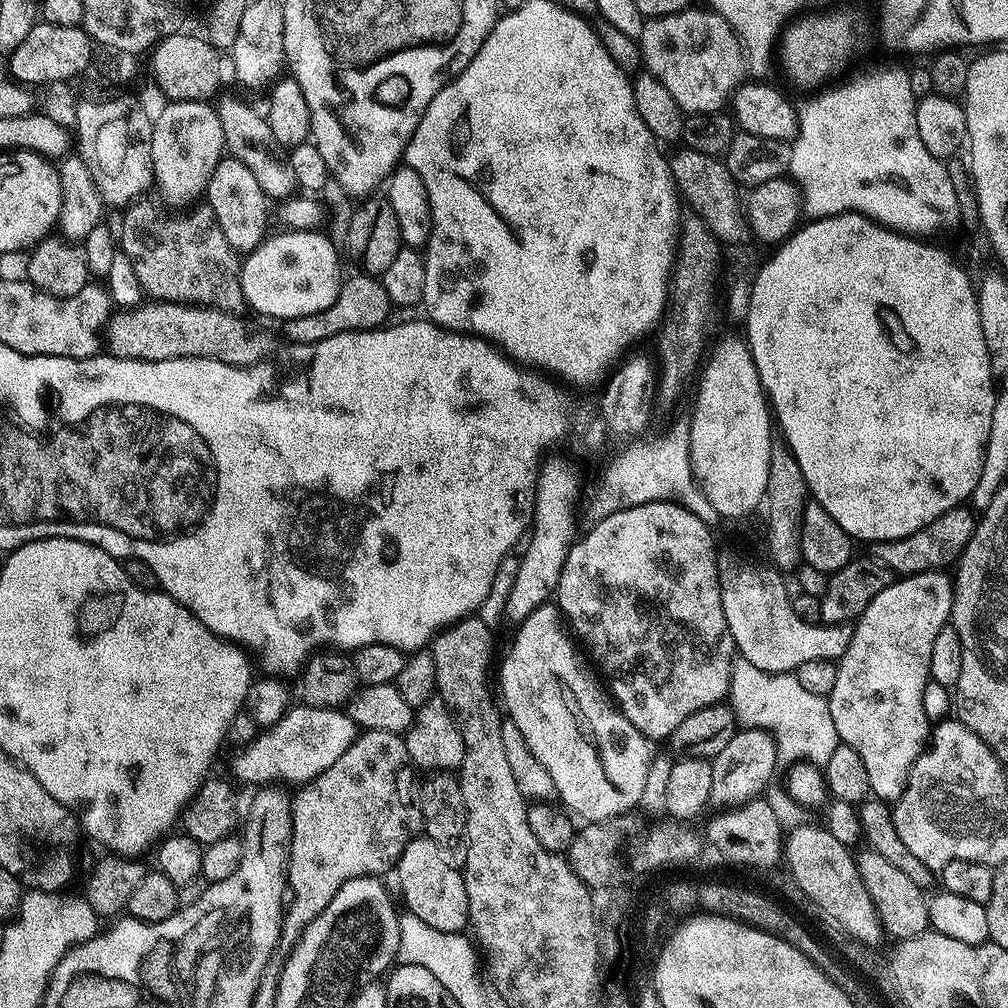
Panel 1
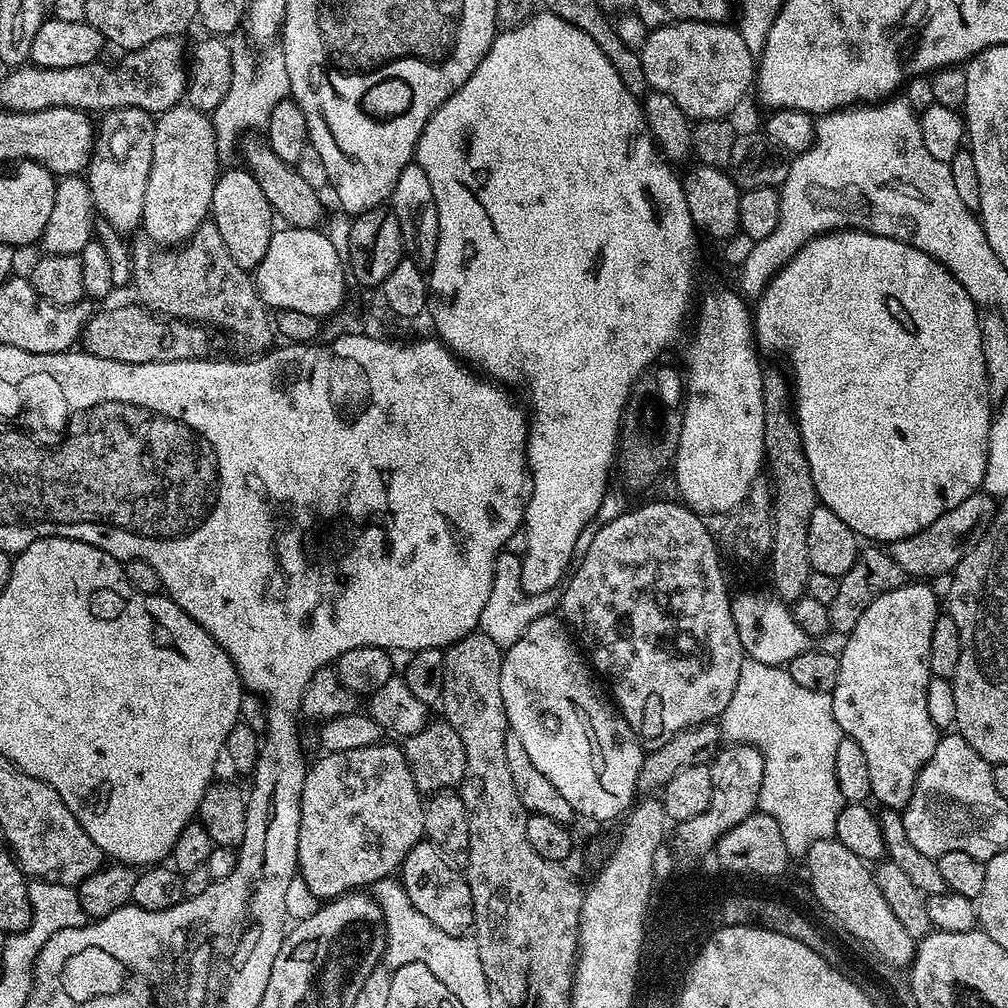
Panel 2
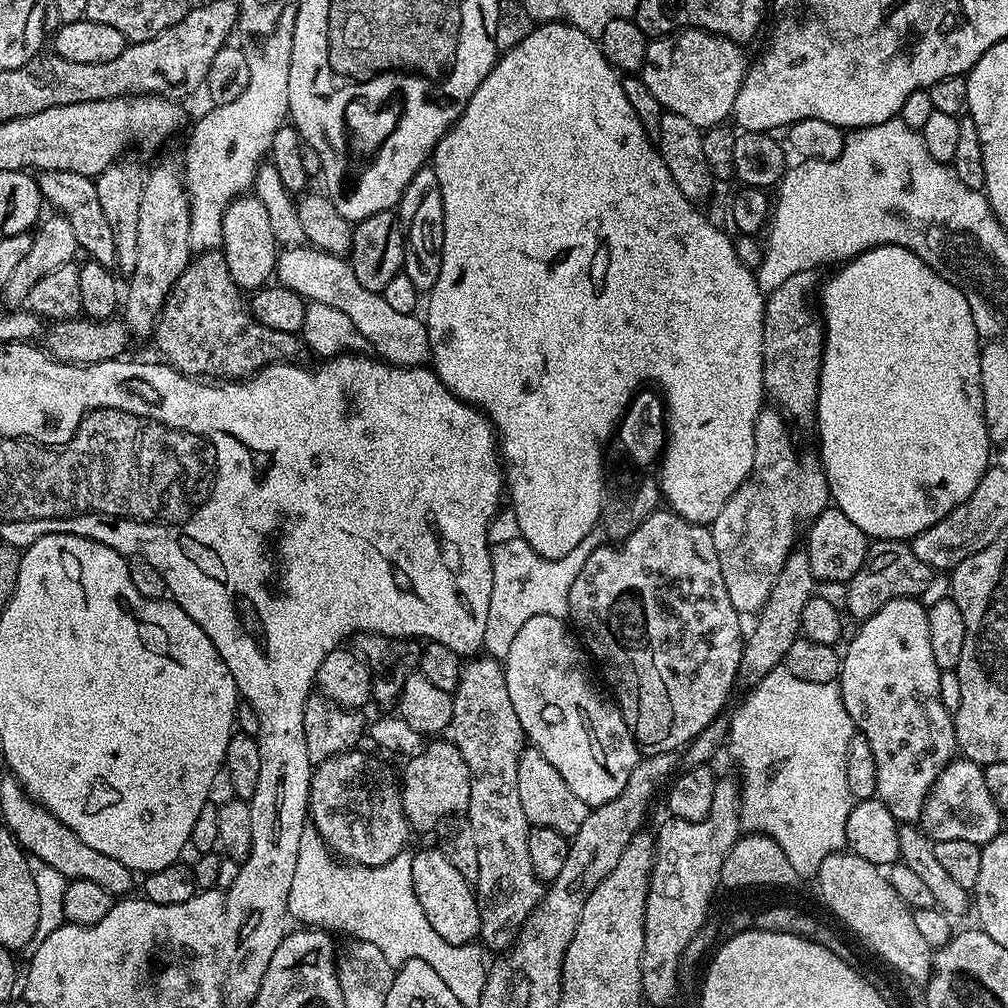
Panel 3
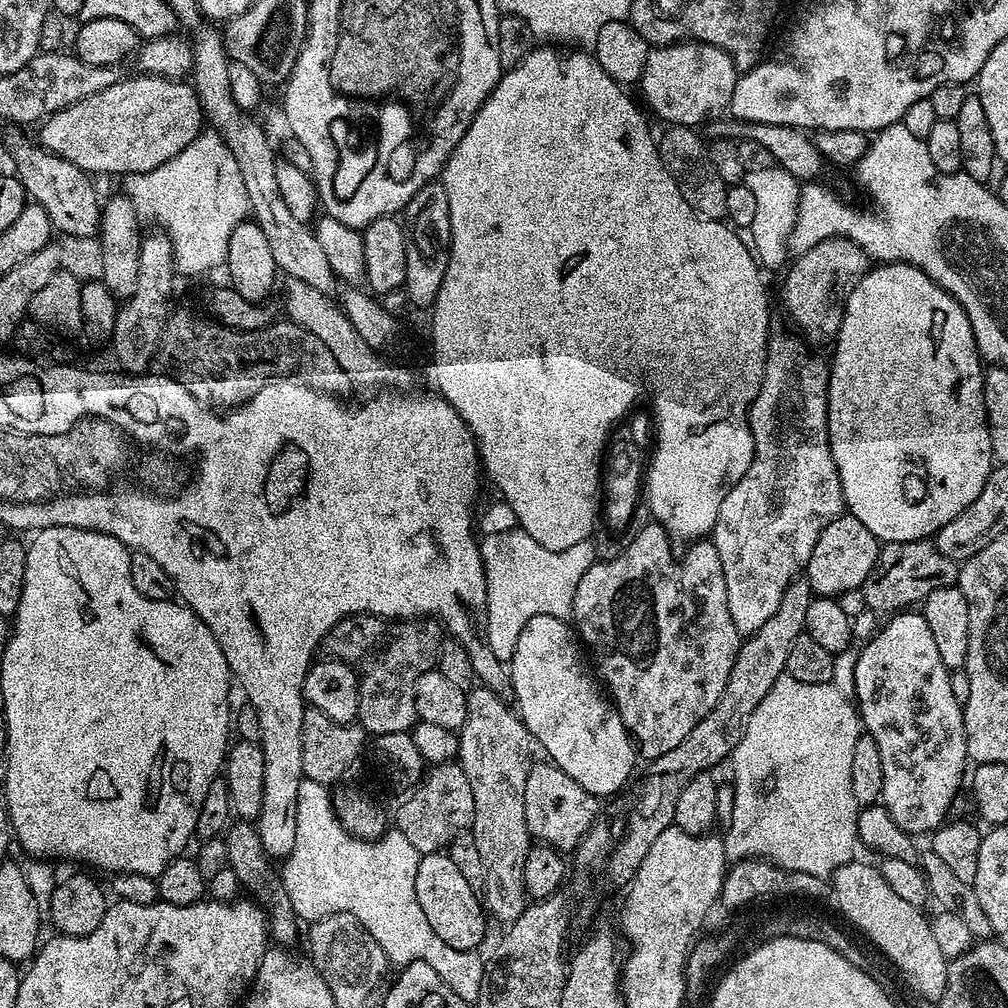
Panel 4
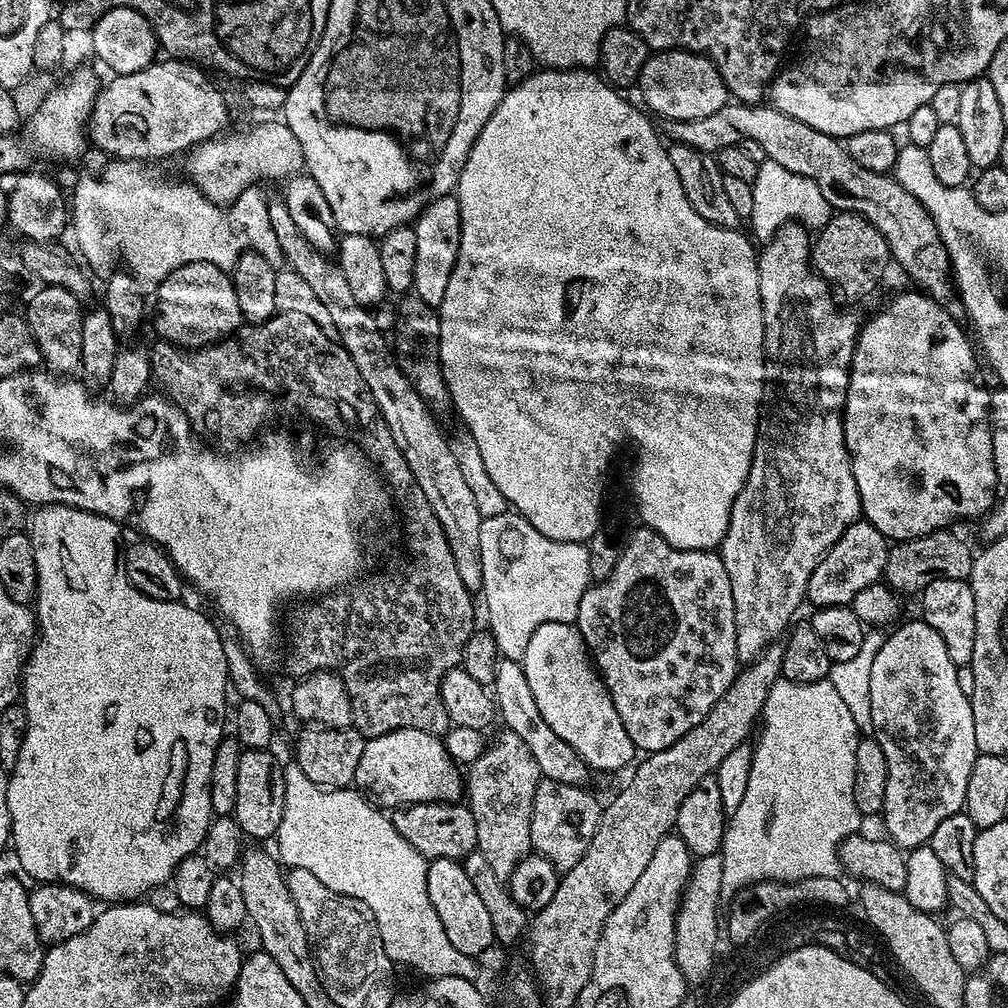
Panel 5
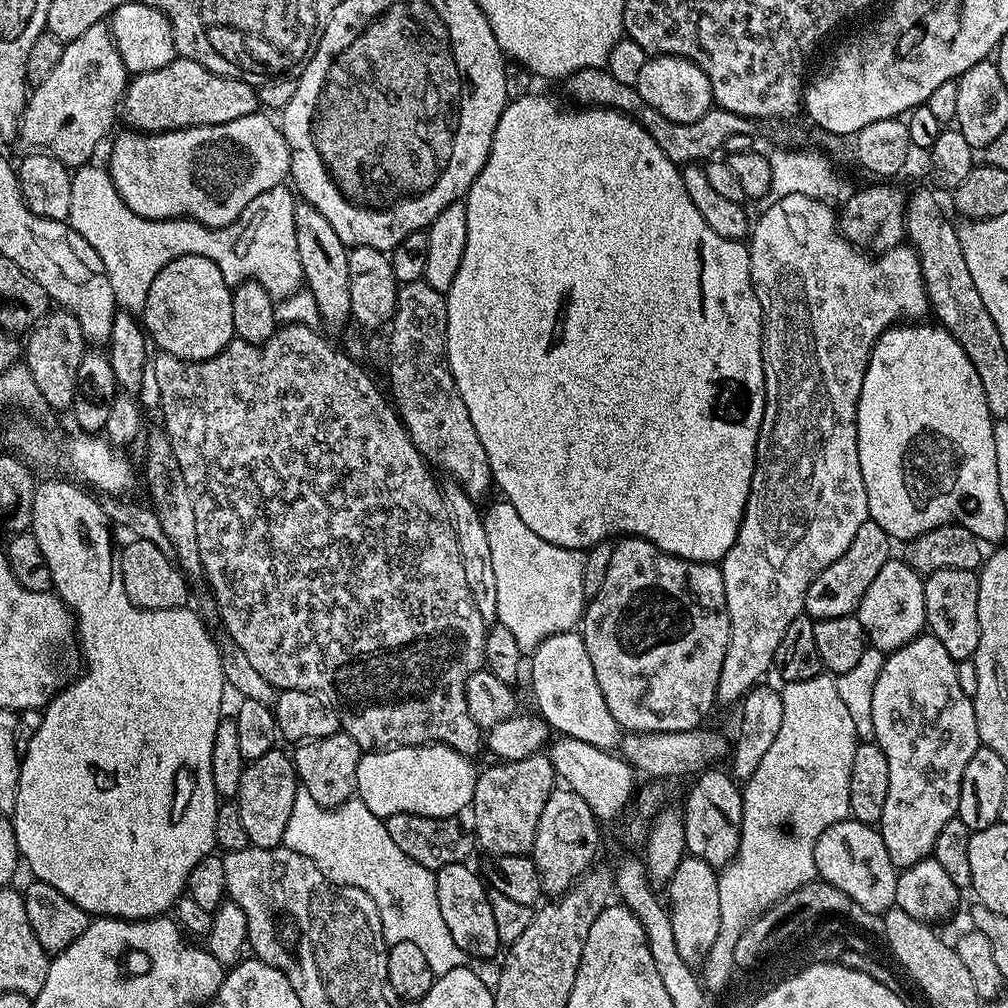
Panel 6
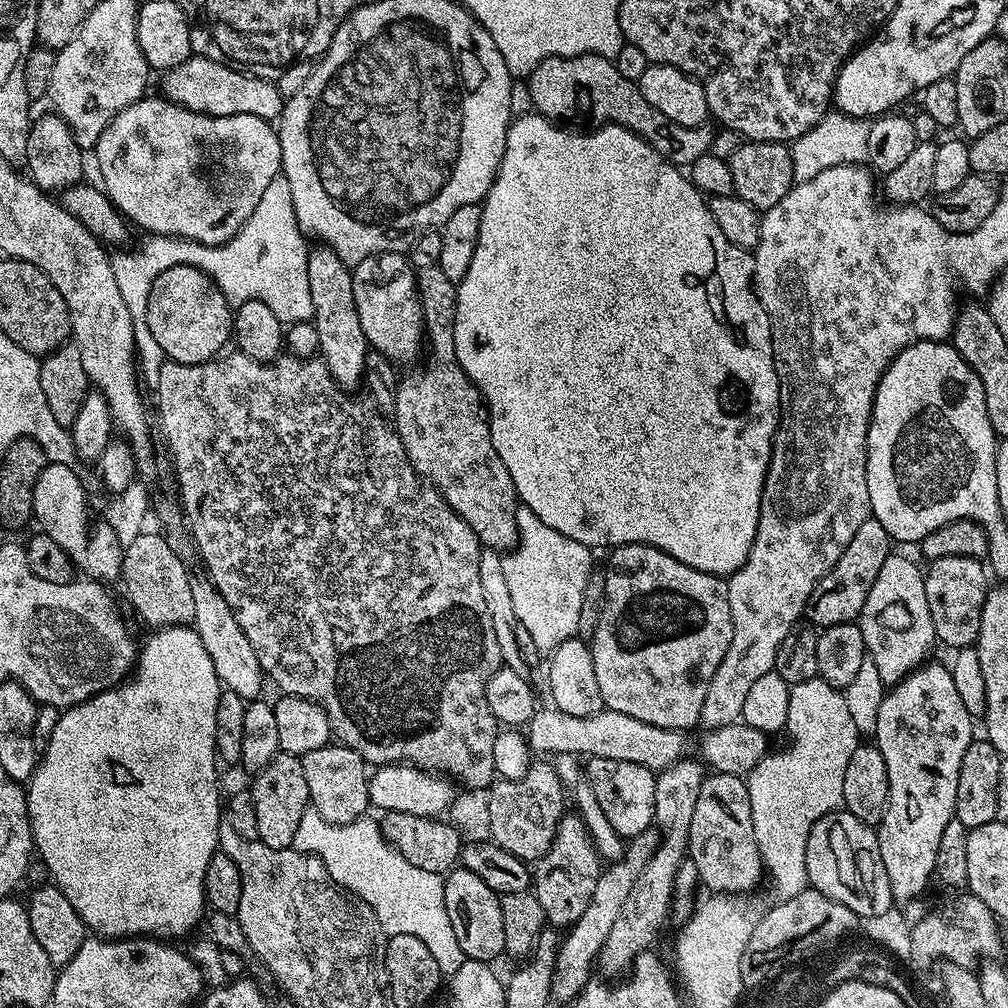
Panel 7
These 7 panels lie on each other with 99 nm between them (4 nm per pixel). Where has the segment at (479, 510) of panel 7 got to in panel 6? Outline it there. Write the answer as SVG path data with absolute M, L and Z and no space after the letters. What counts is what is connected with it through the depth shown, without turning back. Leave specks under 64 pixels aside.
M423 279L418 282L406 282L405 284L399 285L396 290L396 310L393 312L390 321L390 329L391 328L392 333L387 333L386 336L388 342L388 363L386 365L386 371L388 371L389 378L392 379L392 392L390 391L390 396L400 413L401 420L404 422L404 428L410 434L412 445L414 445L425 458L431 461L437 469L440 467L445 468L448 472L452 472L451 479L459 484L462 491L468 496L481 498L480 496L486 495L488 491L493 491L494 481L490 462L486 458L486 450L482 450L482 438L478 438L478 430L474 430L474 422L470 422L470 414L466 410L466 402L462 402L462 398L458 394L456 383L452 377L452 371L448 365L448 301L445 293L434 290L434 286L430 286Z

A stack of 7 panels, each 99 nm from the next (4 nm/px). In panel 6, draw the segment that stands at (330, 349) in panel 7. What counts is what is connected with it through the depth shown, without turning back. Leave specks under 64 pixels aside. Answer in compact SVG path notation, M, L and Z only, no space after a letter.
M297 203L294 214L294 238L298 238L298 258L302 262L304 284L317 302L323 327L344 328L352 320L350 306L349 245L338 238L326 214L320 214L312 204Z

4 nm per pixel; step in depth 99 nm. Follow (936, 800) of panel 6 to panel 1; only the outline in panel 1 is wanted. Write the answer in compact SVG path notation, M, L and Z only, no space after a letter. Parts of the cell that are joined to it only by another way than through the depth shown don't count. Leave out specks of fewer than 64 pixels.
M944 570L923 572L922 574L893 579L892 583L886 586L886 590L882 590L882 594L878 594L870 602L870 606L866 606L866 610L860 615L860 619L855 621L852 641L844 656L838 661L834 690L826 697L830 706L830 718L834 718L834 730L838 730L838 738L841 744L850 746L862 758L862 763L866 766L866 775L870 778L870 793L875 799L894 802L902 794L902 790L906 790L910 770L927 745L930 735L930 721L923 709L923 691L926 690L930 681L928 671L930 670L930 650L934 650L934 638L938 634L938 630L946 627L952 614L953 591L953 577Z

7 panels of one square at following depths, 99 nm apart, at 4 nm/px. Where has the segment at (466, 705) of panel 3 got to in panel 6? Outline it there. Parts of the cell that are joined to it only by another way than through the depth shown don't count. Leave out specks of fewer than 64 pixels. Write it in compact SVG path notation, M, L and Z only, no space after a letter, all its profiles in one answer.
M537 754L535 756L527 756L521 760L506 760L503 762L492 762L488 769L481 771L477 778L477 784L474 786L474 796L470 807L470 814L472 814L472 820L476 823L474 827L474 840L477 845L480 844L485 848L485 853L495 854L501 856L502 854L528 854L532 851L532 843L534 842L534 834L538 830L538 820L542 818L542 810L546 807L546 798L550 798L550 794L554 791L558 784L558 777L554 766L548 761L547 755Z

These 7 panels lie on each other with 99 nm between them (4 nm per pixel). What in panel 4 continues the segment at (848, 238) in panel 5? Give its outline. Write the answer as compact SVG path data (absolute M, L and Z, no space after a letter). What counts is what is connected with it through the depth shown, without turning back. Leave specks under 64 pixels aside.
M835 236L826 242L818 242L818 246L799 253L795 259L790 264L792 269L784 276L784 304L788 307L788 316L796 323L795 331L809 345L824 344L827 340L829 343L840 333L840 323L844 317L843 303L853 286L868 271L870 257L853 240Z

